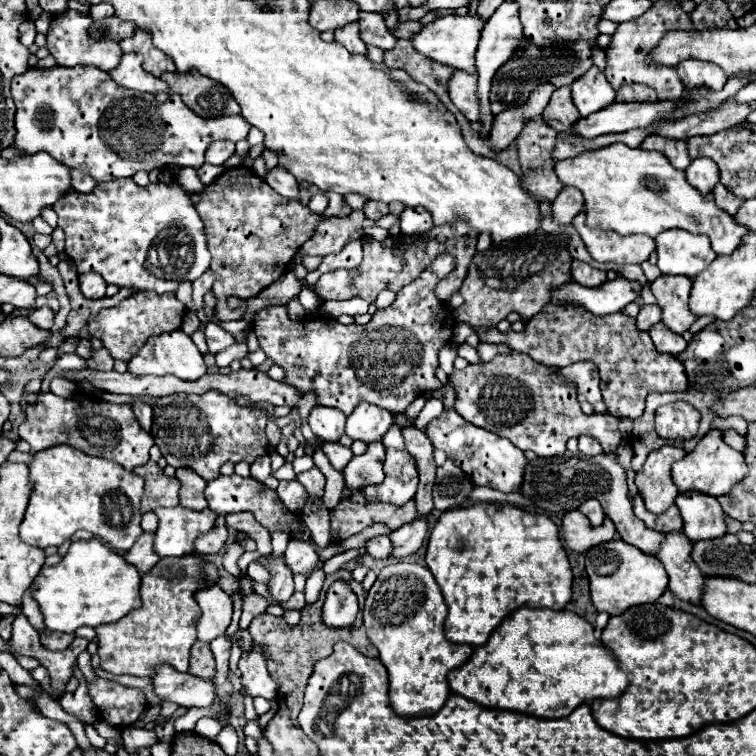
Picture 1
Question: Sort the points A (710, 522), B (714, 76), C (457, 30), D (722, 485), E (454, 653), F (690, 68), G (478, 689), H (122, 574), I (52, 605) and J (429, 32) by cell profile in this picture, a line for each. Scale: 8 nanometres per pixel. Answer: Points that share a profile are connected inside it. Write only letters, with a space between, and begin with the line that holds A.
A
B F
C J
D
E
G
H I

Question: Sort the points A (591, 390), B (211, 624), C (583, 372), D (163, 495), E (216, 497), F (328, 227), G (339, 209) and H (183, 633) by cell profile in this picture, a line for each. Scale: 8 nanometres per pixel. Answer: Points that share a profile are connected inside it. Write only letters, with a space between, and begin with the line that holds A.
A C
B
D
E
F
G
H

